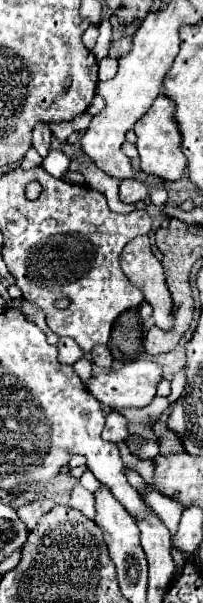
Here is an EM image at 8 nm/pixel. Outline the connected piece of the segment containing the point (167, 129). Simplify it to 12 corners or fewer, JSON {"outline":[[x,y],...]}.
{"outline":[[158,96],[134,126],[140,170],[176,182],[186,156],[174,102]]}

